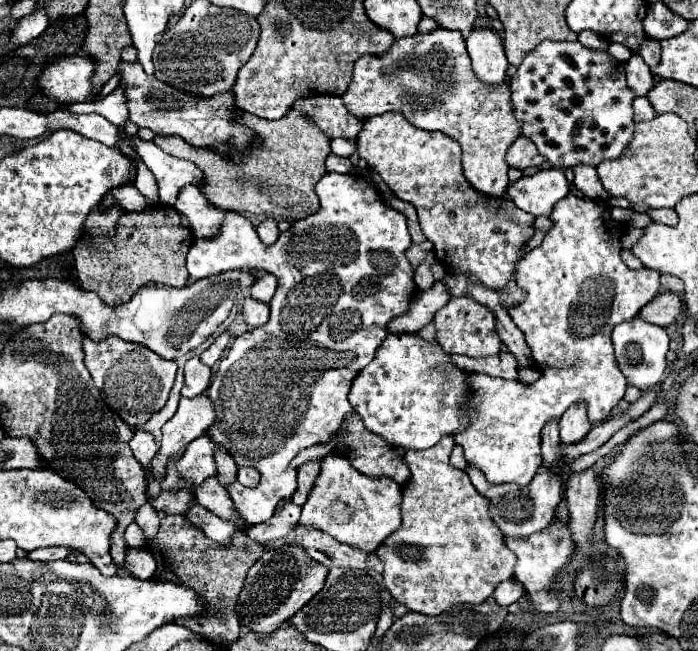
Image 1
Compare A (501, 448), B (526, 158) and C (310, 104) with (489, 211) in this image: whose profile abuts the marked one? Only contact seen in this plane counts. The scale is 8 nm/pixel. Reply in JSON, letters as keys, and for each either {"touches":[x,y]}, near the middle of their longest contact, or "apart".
{"A":{"touches":[514,266]},"B":"apart","C":{"touches":[359,131]}}

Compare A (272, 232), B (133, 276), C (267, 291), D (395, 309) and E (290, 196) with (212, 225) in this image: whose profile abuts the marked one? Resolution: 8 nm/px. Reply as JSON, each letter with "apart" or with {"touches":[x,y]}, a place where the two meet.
{"A":"apart","B":{"touches":[178,213]},"C":"apart","D":{"touches":[219,230]},"E":{"touches":[209,199]}}

